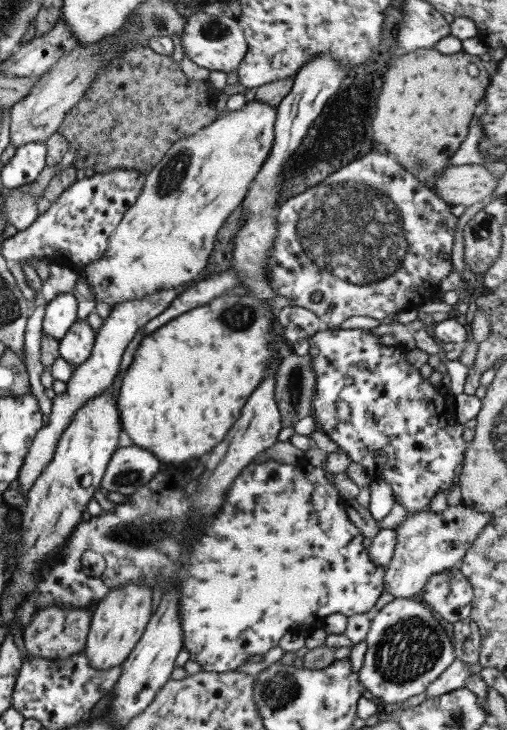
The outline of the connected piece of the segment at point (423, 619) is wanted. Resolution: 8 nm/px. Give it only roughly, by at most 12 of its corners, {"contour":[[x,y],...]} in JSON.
{"contour":[[395,597],[370,620],[356,672],[387,704],[456,658],[431,609]]}

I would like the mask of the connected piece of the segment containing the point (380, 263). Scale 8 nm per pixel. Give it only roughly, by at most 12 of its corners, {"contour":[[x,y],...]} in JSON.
{"contour":[[381,149],[276,208],[268,284],[323,327],[417,310],[457,219]]}

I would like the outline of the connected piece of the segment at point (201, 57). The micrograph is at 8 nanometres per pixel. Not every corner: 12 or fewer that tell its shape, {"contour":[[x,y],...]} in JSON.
{"contour":[[187,12],[182,54],[209,71],[237,70],[247,43],[235,18]]}

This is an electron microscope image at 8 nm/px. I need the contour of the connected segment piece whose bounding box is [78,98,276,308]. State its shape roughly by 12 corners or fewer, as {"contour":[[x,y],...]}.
{"contour":[[253,99],[178,138],[84,266],[109,308],[186,287],[274,139]]}

